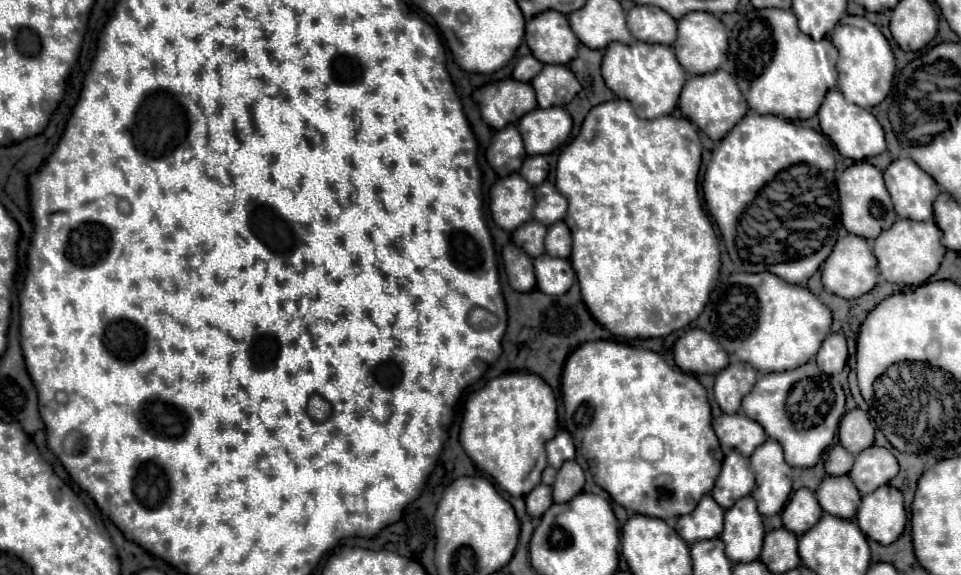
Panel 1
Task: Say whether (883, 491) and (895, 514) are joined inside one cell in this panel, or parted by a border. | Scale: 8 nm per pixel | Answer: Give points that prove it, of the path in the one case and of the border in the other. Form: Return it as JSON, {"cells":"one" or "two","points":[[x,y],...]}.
{"cells":"one","points":[[885,505]]}

